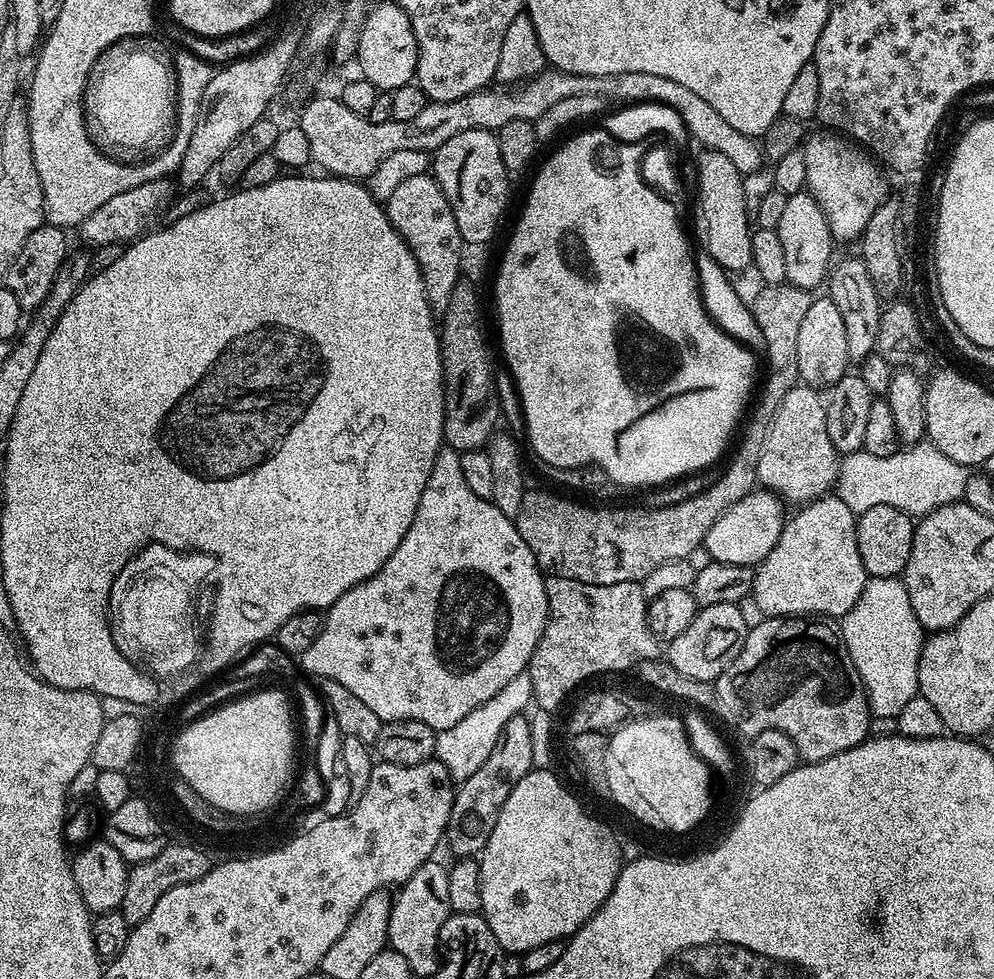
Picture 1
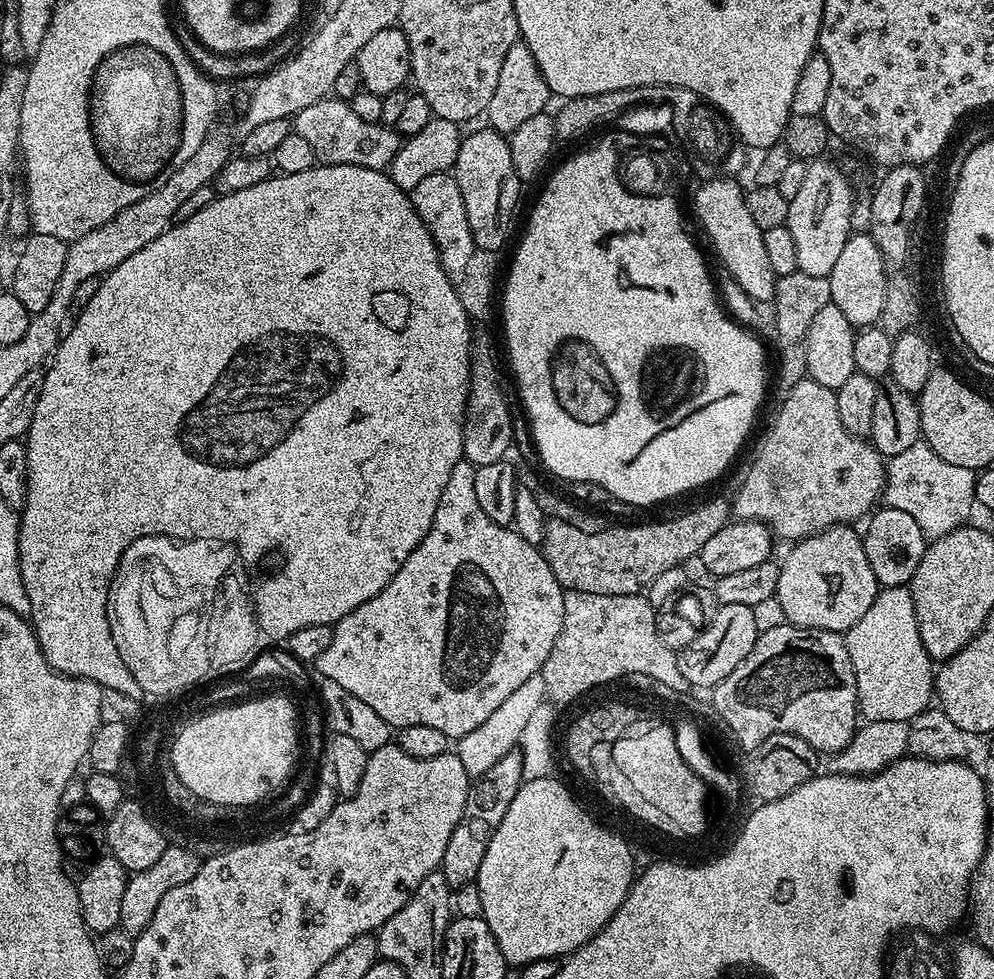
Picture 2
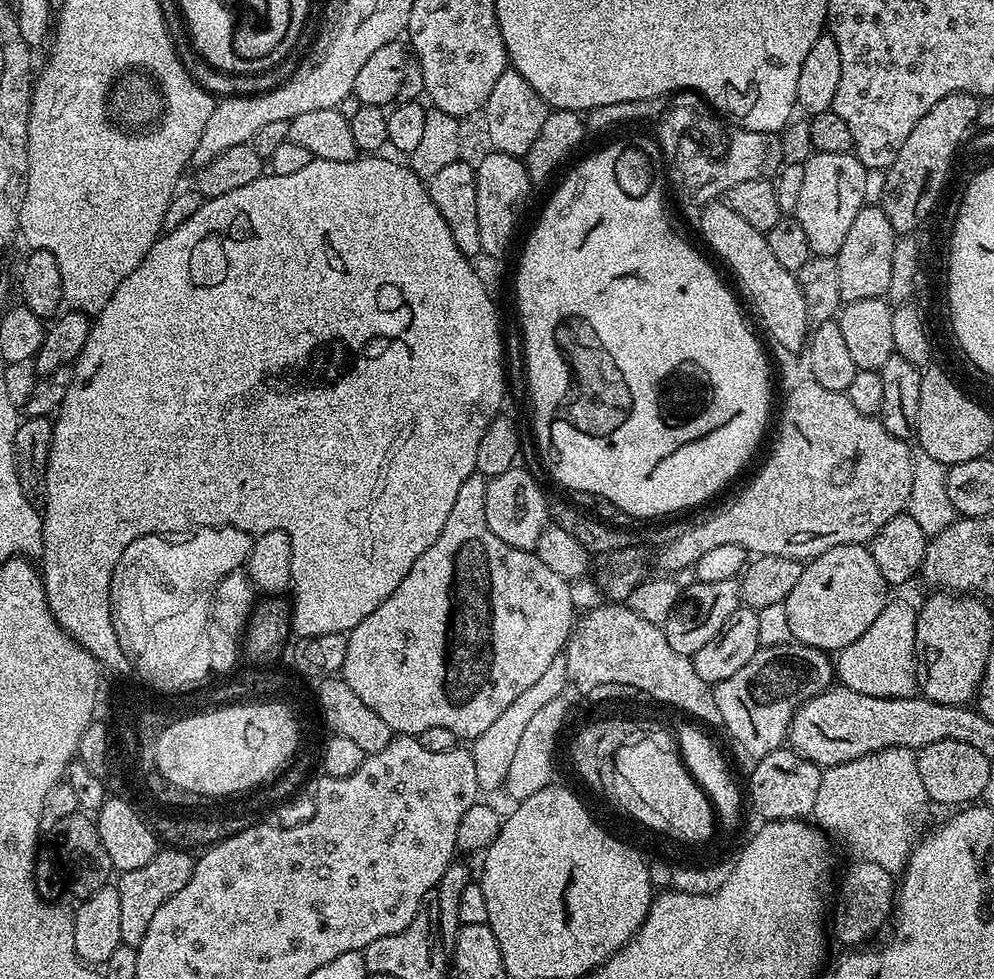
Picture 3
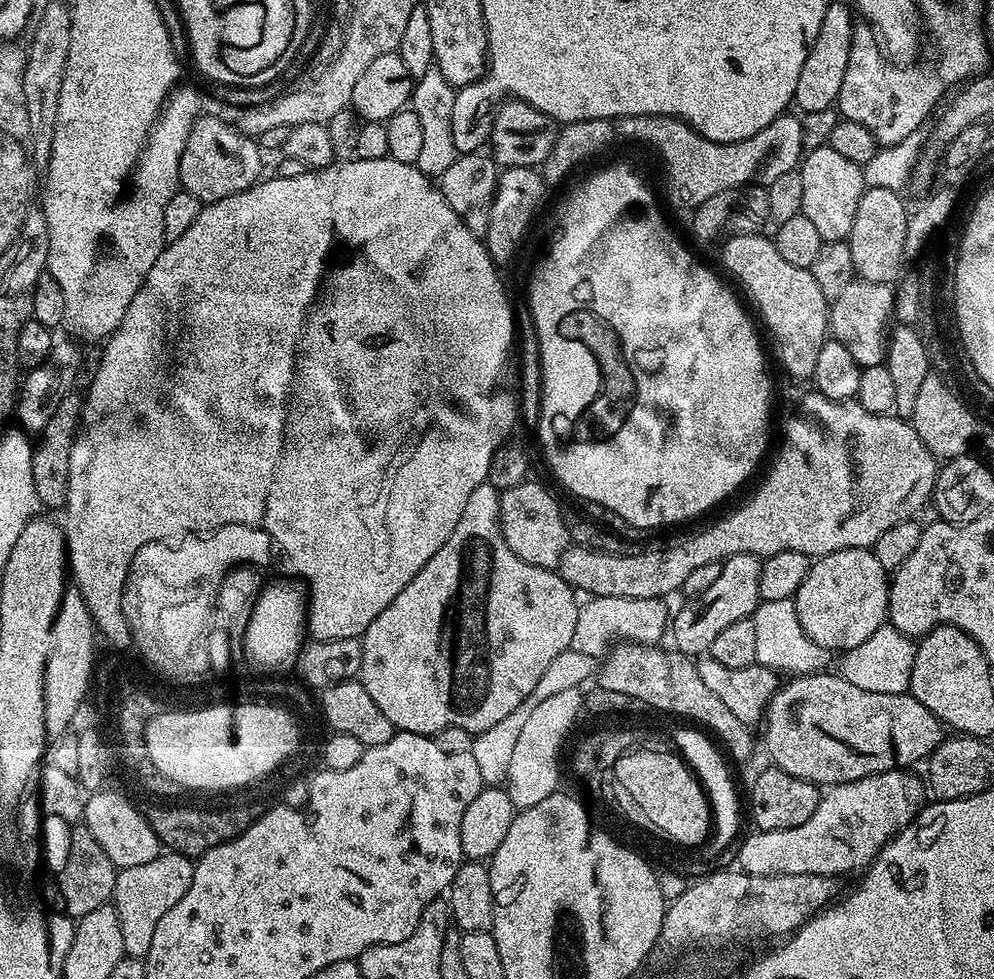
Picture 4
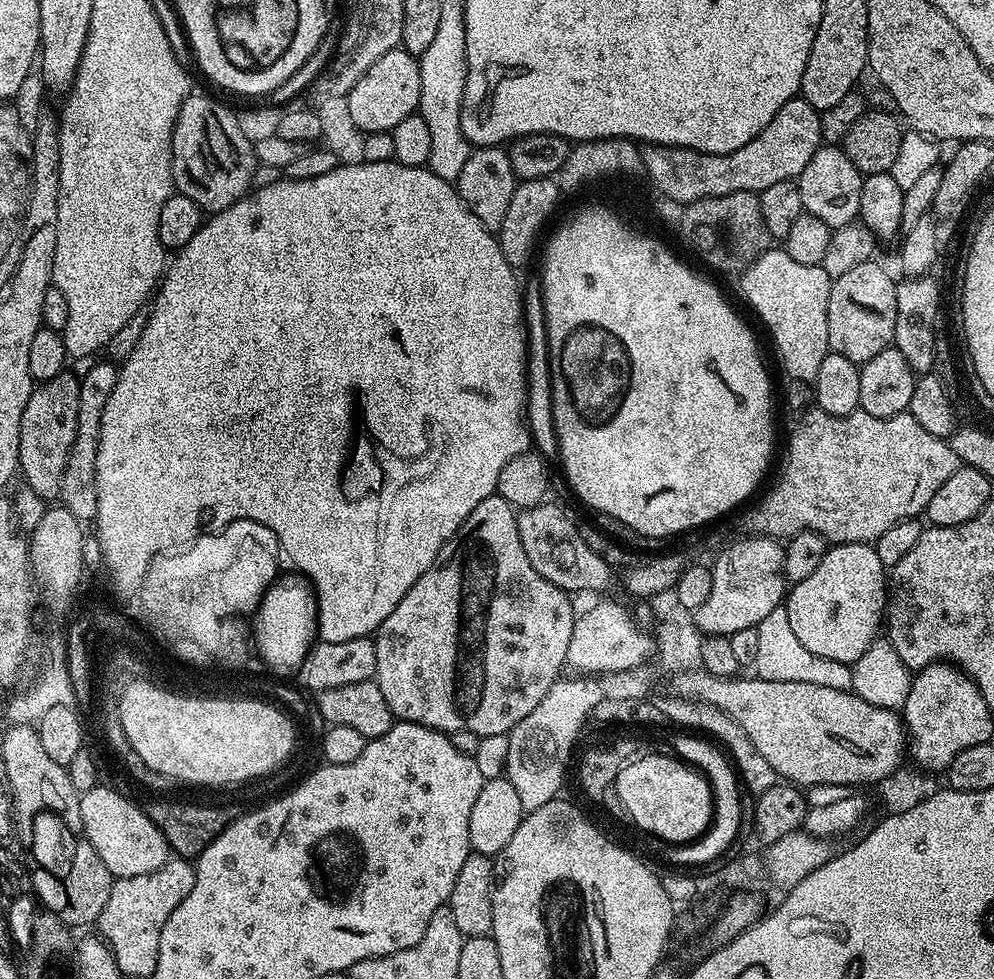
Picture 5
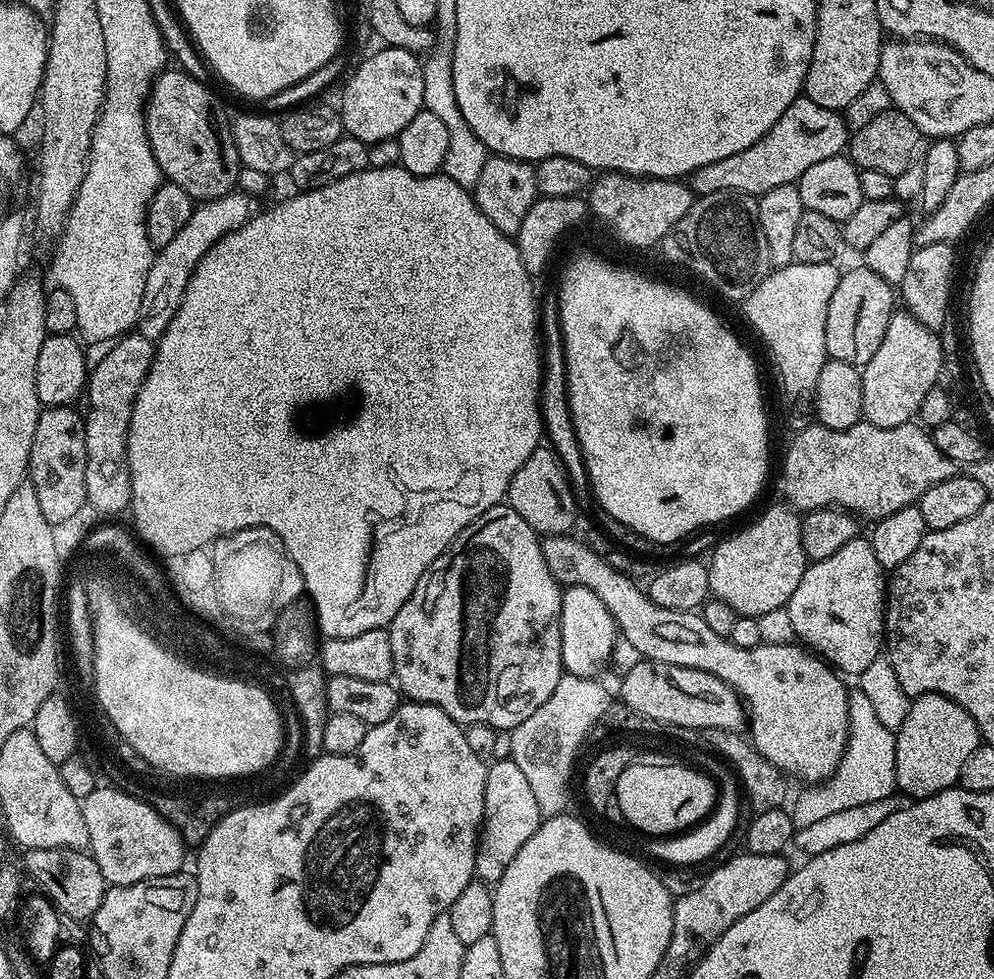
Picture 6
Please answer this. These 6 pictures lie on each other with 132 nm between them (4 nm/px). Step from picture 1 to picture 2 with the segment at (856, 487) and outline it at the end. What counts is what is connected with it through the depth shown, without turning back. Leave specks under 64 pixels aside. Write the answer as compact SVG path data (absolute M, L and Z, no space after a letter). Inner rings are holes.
M921 440L910 446L910 449L904 450L887 461L883 499L889 507L903 510L909 514L910 518L913 518L918 526L921 526L925 537L929 541L934 541L954 529L963 527L969 521L967 519L971 516L972 510L976 508L976 477L977 473L973 469L951 465Z

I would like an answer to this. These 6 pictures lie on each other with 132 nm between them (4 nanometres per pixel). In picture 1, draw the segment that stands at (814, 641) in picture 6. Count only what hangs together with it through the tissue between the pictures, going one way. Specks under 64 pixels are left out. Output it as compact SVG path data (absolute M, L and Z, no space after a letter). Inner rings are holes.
M825 494L818 500L809 500L797 507L796 512L784 521L782 534L774 542L774 550L755 569L756 581L752 587L758 606L768 616L803 616L815 614L820 618L843 618L858 602L858 594L870 579L868 571L862 566L862 554L858 554L858 534L856 533L857 513L852 512L836 494Z

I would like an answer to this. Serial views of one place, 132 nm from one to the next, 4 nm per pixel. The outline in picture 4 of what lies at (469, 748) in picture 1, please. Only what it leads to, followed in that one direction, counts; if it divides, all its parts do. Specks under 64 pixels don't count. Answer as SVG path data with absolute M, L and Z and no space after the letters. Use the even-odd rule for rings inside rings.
M567 648L565 652L558 654L558 658L554 658L554 662L550 662L549 668L542 673L542 679L538 681L538 686L534 686L531 694L518 706L518 710L514 710L511 714L506 714L506 718L502 718L502 722L498 722L494 726L490 726L490 730L475 733L471 754L474 758L474 763L478 766L478 774L482 774L482 782L485 786L507 785L508 775L510 774L510 761L512 755L514 755L516 743L534 708L540 702L545 701L546 698L559 694L561 690L578 688L580 683L586 683L593 676L593 657L582 654L573 648Z

